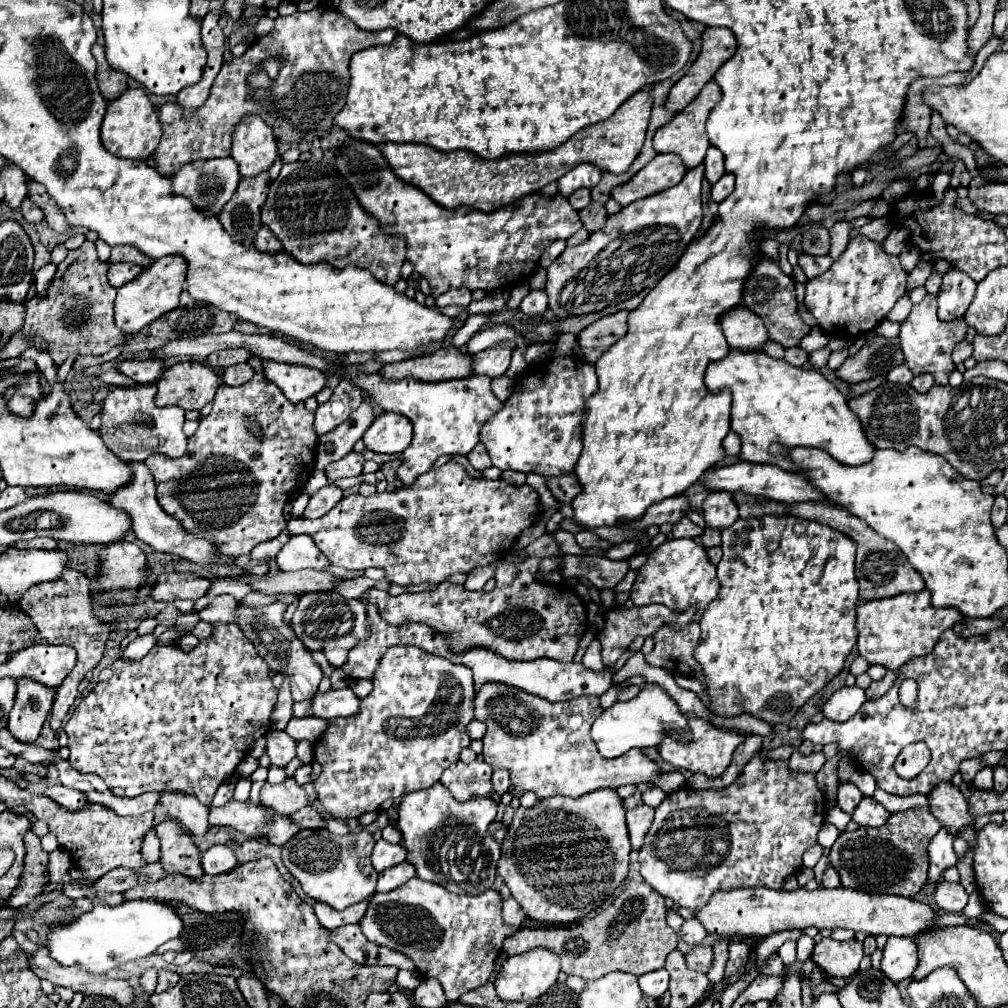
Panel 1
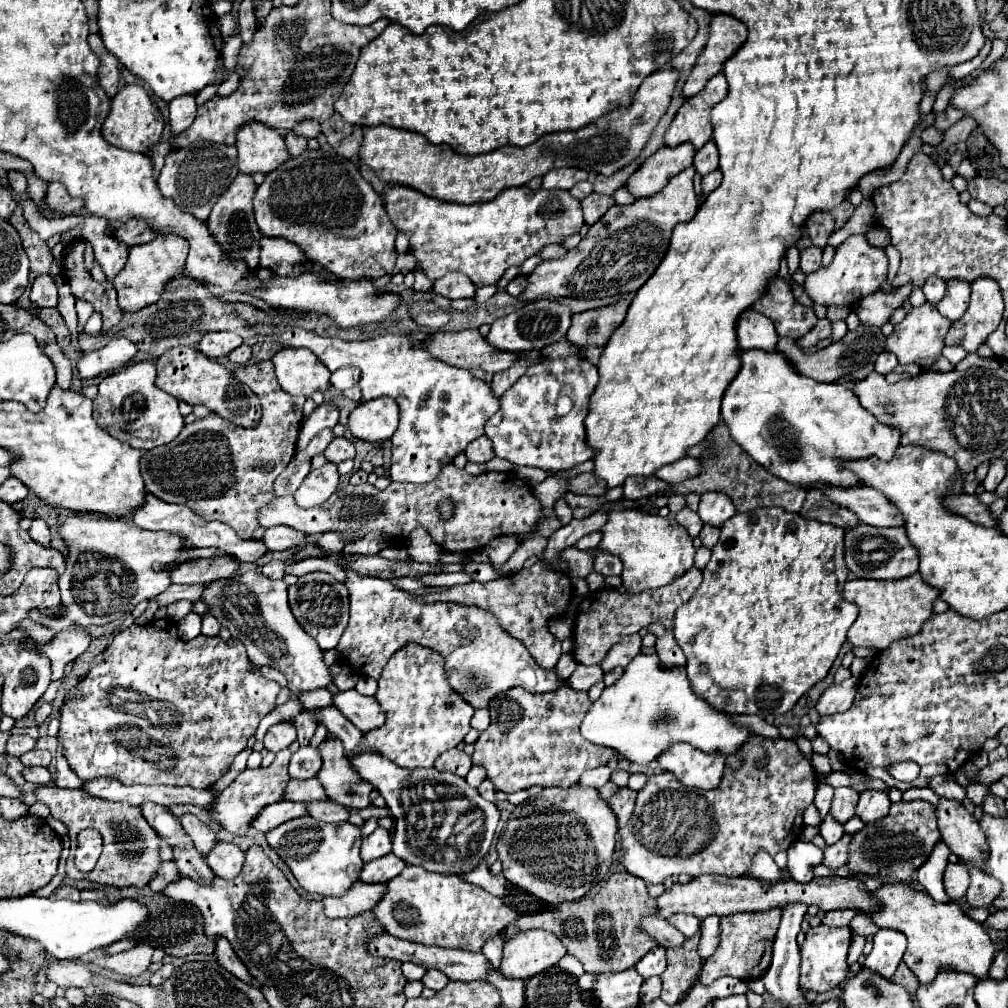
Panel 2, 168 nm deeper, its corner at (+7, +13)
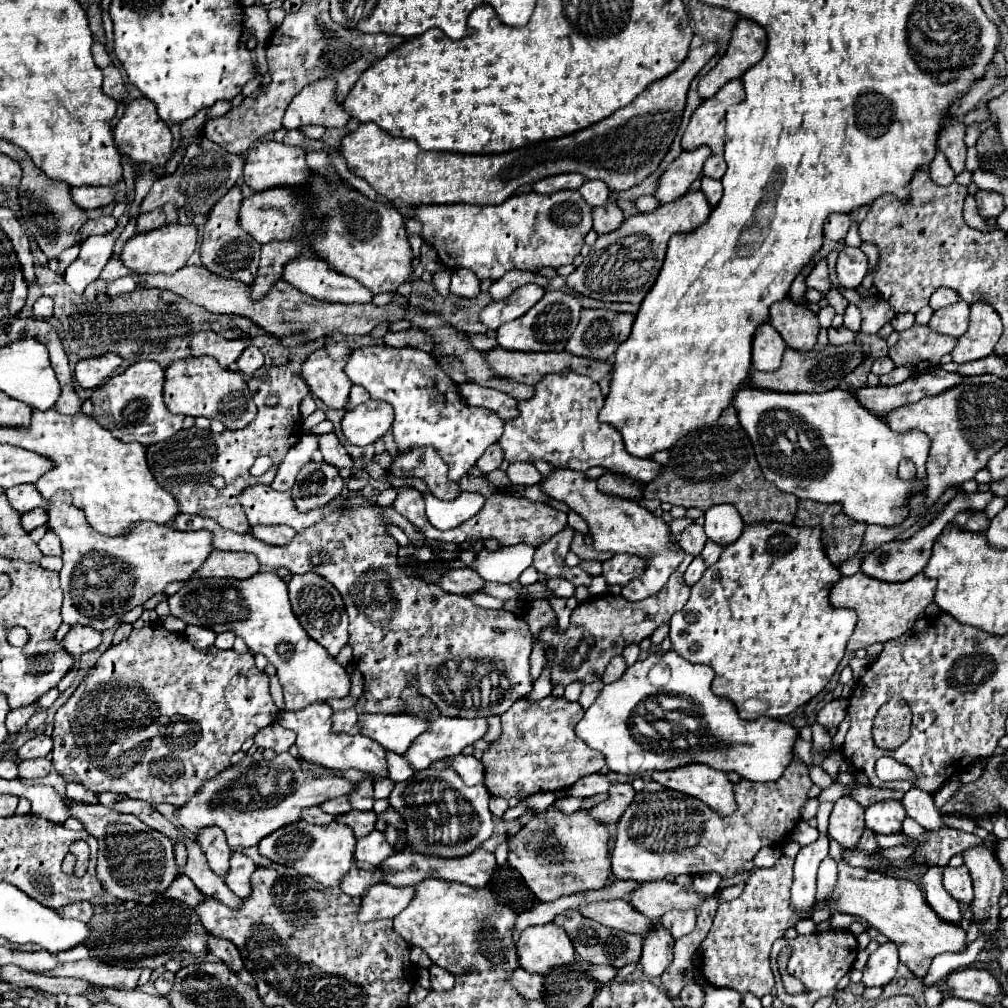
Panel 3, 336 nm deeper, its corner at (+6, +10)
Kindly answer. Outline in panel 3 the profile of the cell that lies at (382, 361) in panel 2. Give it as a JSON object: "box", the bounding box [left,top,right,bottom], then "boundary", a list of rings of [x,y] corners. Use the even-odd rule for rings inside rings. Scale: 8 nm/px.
{"box":[345,343,505,481],"boundary":[[[383,343],[353,349],[345,373],[355,385],[365,387],[371,399],[393,405],[395,421],[391,431],[399,453],[431,445],[449,467],[449,481],[461,479],[475,465],[477,457],[481,457],[489,445],[497,443],[503,433],[505,421],[491,409],[467,405],[451,375],[431,353],[417,347],[389,347]]]}

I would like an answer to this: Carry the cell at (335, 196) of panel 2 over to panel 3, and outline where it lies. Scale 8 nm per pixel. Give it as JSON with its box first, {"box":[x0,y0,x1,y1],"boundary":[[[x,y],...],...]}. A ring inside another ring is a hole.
{"box":[239,173,413,293],"boundary":[[[313,173],[309,181],[299,187],[291,189],[281,185],[243,199],[239,213],[243,229],[249,231],[257,243],[303,243],[337,273],[355,277],[373,293],[393,293],[403,281],[411,279],[413,255],[403,215],[395,207],[371,201],[347,181],[331,181],[321,173]],[[311,219],[317,223],[317,229],[307,233],[305,223]]]}

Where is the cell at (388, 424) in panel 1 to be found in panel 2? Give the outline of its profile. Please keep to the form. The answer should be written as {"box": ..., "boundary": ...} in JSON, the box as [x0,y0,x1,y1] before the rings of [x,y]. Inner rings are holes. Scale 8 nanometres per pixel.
{"box":[348,398,398,442],"boundary":[[[392,398],[360,402],[348,416],[348,430],[354,438],[366,442],[384,442],[398,428],[398,406]]]}

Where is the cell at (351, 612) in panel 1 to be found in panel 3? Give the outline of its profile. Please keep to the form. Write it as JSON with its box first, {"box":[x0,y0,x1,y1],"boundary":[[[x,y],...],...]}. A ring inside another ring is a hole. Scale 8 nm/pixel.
{"box":[289,573,347,657],"boundary":[[[317,573],[293,575],[289,581],[289,599],[293,605],[293,613],[297,615],[301,627],[307,631],[311,639],[315,639],[321,647],[325,647],[333,657],[337,657],[339,649],[347,643],[347,611],[339,591],[329,585],[329,581]]]}

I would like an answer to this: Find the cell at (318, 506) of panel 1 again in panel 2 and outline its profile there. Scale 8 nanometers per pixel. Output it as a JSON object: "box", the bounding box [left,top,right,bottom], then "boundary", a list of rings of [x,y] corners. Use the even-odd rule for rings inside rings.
{"box":[294,462,340,508],"boundary":[[[326,462],[322,468],[312,470],[304,478],[304,482],[294,494],[296,504],[302,508],[320,506],[322,502],[326,502],[326,498],[330,498],[330,494],[338,490],[338,480],[340,480],[340,474],[336,470],[336,464]]]}

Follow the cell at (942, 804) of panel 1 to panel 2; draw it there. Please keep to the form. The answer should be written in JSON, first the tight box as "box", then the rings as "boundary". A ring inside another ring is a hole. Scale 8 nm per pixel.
{"box":[936,798,988,868],"boundary":[[[940,798],[936,816],[946,846],[960,860],[980,868],[980,862],[988,856],[988,844],[976,818],[960,802],[946,798]]]}

